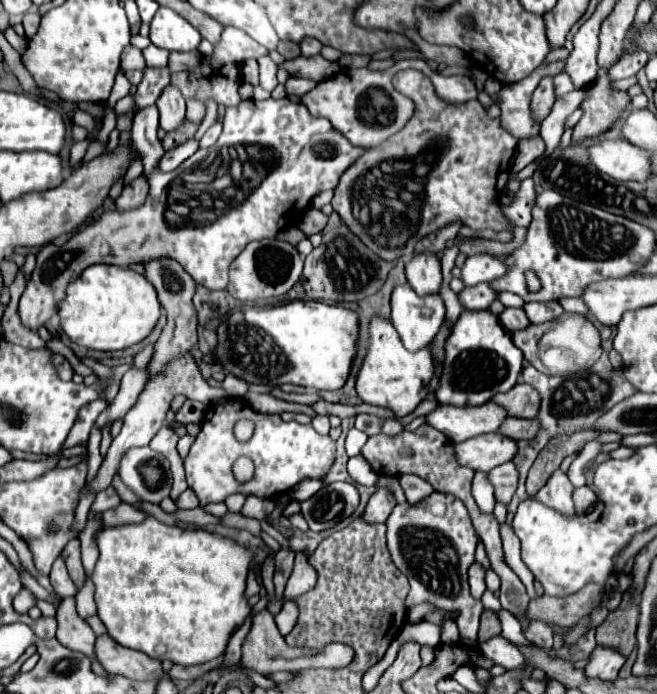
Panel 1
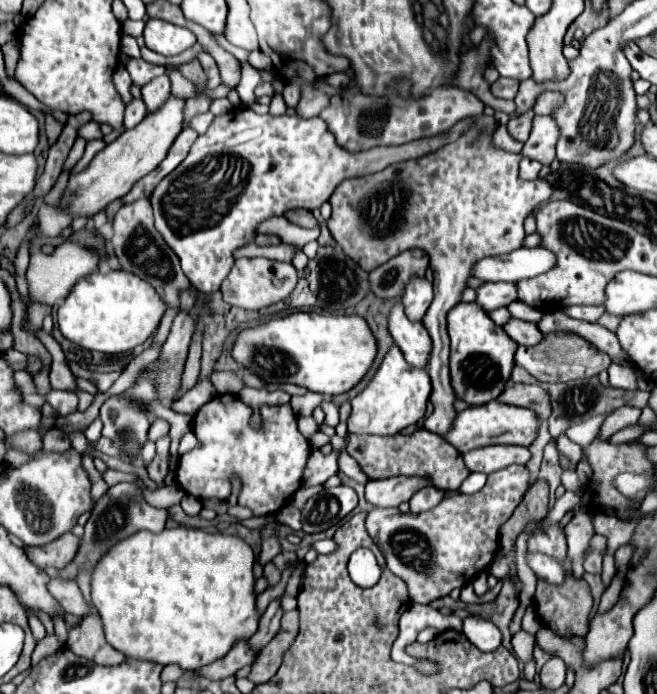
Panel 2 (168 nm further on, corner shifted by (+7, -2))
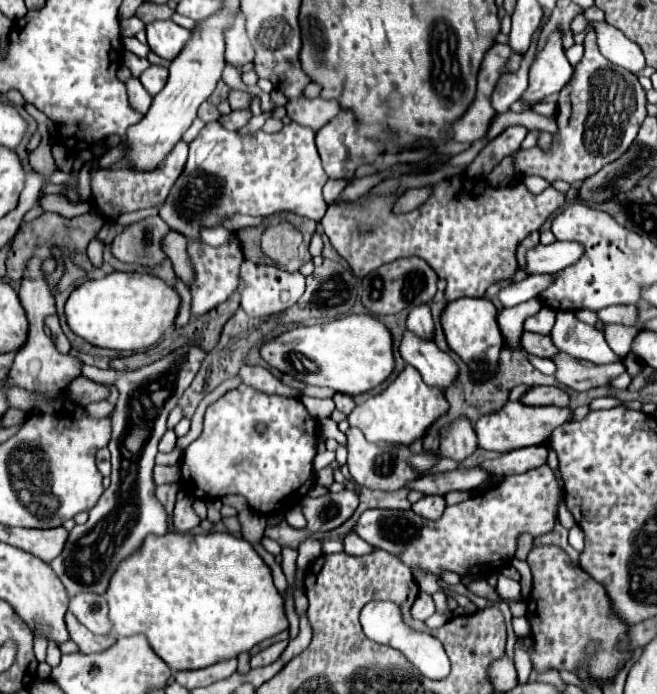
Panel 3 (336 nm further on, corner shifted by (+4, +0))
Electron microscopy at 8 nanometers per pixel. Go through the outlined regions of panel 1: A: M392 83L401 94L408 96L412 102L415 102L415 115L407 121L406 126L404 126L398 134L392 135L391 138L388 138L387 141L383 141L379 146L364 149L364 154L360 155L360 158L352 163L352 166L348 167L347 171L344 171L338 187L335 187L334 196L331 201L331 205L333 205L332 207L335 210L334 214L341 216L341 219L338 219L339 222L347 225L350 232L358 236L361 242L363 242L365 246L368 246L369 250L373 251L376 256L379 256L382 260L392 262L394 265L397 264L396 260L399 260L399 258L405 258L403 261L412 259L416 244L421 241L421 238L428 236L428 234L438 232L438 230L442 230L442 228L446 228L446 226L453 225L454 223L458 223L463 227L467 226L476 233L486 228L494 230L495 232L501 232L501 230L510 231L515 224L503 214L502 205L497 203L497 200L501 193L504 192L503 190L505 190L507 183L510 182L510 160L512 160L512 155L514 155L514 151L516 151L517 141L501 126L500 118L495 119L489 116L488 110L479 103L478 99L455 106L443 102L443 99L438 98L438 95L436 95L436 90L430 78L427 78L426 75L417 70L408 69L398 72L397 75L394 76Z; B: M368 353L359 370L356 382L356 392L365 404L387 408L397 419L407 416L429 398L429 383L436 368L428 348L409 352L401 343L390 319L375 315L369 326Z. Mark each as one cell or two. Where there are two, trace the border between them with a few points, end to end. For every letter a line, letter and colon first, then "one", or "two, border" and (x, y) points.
A: one
B: one

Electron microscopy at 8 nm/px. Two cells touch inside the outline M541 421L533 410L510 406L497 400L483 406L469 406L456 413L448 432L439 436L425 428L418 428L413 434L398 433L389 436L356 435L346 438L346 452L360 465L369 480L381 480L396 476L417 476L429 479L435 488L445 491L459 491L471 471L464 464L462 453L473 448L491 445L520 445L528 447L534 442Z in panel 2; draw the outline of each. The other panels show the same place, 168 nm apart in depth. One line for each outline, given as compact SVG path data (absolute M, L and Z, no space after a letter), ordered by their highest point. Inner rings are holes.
M497 399L483 404L483 406L469 406L469 408L457 412L443 438L461 453L468 452L473 448L491 445L528 447L534 442L540 424L541 421L538 420L533 410L503 404L503 402L498 402Z
M418 428L413 434L398 433L389 436L356 435L346 438L346 452L360 465L360 469L369 480L381 480L396 476L417 476L419 479L429 479L435 488L445 491L459 491L460 486L471 471L464 464L462 453L452 444L434 432Z

